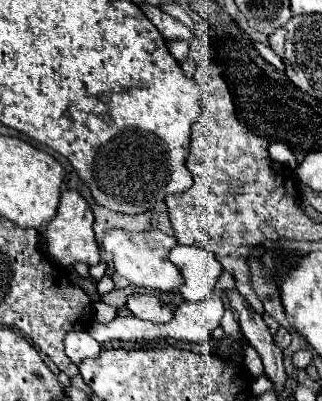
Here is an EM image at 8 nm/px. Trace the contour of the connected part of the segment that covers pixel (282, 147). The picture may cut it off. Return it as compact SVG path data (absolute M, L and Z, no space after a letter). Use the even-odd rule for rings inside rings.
M271 143L271 145L267 147L267 151L269 151L269 155L271 155L273 161L277 161L277 163L281 163L281 165L287 165L287 167L291 167L291 169L297 167L295 157L293 157L291 149L289 149L285 143Z

